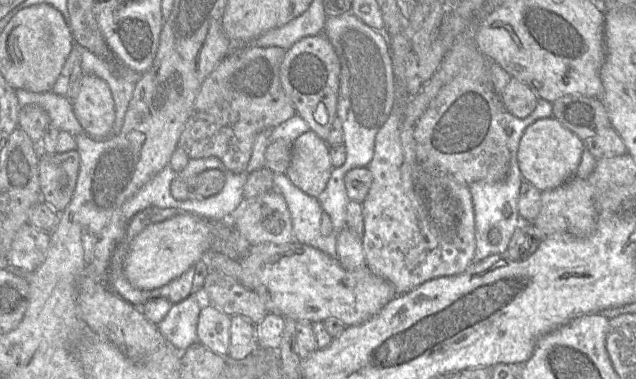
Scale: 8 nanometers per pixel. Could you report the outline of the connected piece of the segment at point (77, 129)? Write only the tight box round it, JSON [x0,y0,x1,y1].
[16,89,85,136]

